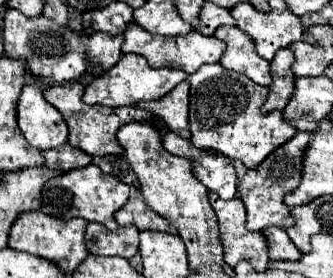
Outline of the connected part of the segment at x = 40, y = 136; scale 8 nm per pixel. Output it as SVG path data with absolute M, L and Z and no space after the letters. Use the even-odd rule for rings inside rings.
M25 84L17 100L17 126L25 140L39 148L49 150L67 142L67 126L61 114L49 102L35 84Z

